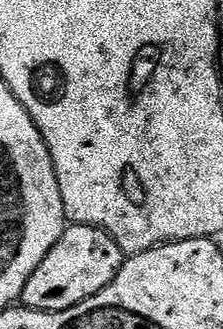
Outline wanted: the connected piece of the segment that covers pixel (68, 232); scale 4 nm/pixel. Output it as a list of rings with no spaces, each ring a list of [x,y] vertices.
[[[70,224],[64,230],[60,242],[56,242],[56,246],[52,246],[52,250],[48,250],[48,254],[44,254],[44,262],[40,262],[40,266],[36,266],[32,278],[28,278],[20,297],[21,307],[31,308],[37,312],[63,312],[68,310],[72,306],[100,294],[100,290],[104,290],[112,283],[122,268],[123,259],[122,247],[104,230],[100,230],[96,226]]]

